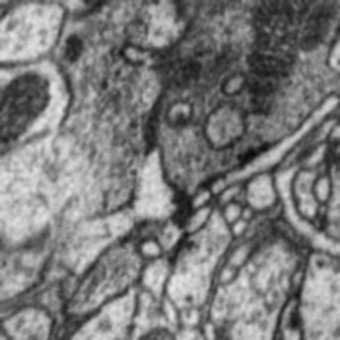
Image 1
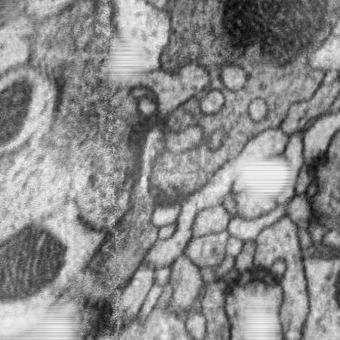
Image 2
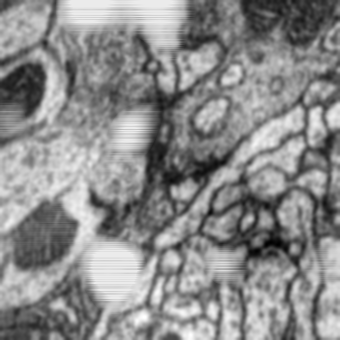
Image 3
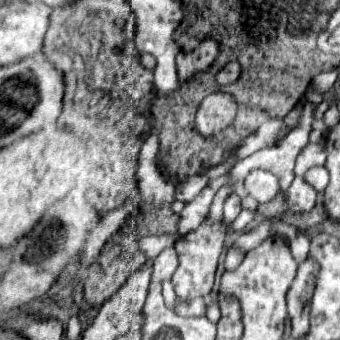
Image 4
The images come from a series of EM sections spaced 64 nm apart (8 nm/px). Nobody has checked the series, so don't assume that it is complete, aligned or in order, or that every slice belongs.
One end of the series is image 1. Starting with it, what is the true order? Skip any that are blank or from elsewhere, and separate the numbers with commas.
1, 4, 3, 2

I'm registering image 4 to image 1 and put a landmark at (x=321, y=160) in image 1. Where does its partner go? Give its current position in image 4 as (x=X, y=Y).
(x=314, y=142)

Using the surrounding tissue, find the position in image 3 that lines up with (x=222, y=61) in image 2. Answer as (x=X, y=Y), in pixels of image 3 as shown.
(x=243, y=39)

